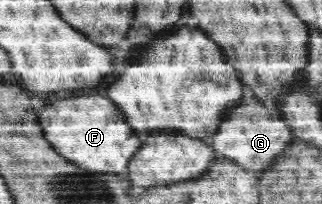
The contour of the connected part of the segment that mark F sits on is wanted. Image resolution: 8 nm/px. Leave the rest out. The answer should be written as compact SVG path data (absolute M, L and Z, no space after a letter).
M76 97L64 99L40 113L40 123L44 123L47 139L64 157L93 171L120 173L124 171L132 157L142 147L142 141L136 137L136 131L126 123L124 113L108 97Z

